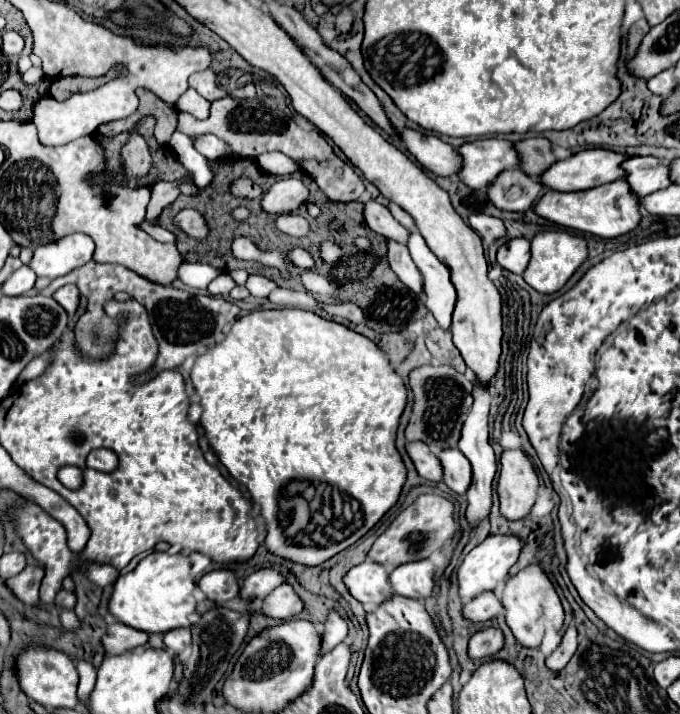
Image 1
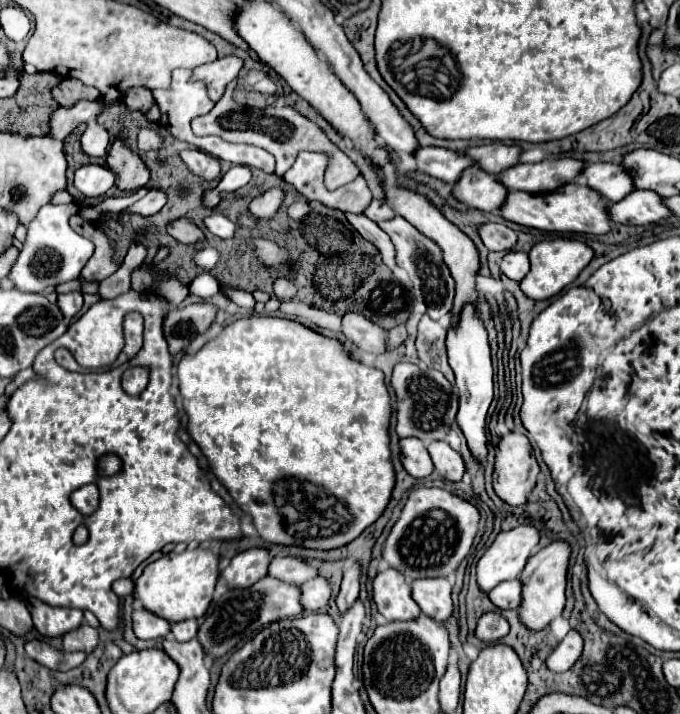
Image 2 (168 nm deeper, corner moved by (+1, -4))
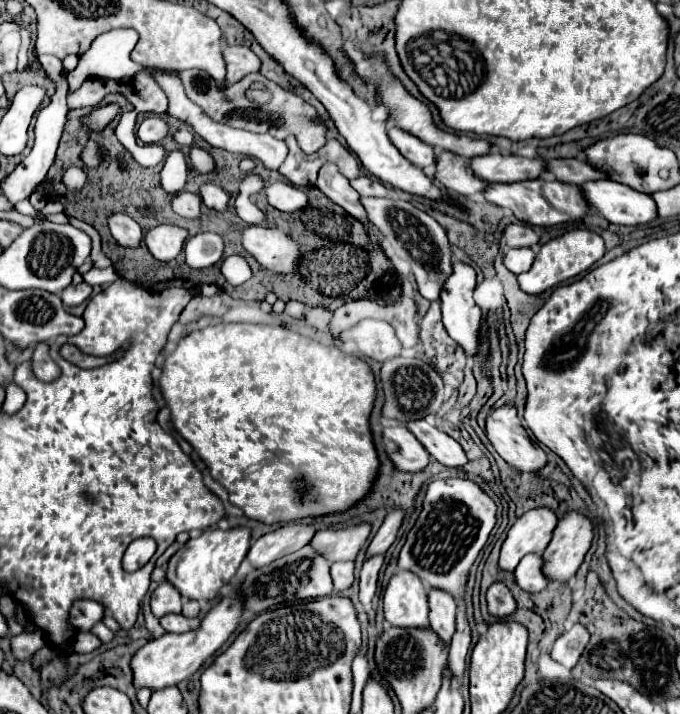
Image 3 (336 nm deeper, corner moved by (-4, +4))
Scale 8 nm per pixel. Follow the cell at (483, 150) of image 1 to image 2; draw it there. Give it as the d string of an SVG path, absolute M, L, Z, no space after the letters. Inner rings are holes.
M420 148L414 154L414 158L418 162L420 172L440 178L452 186L458 184L466 168L474 166L474 160L470 160L464 152L456 152L448 148Z

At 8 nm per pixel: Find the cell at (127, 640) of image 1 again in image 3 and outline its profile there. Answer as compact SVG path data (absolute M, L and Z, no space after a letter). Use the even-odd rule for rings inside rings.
M161 582L151 594L151 610L159 618L167 612L181 612L181 594L169 582Z

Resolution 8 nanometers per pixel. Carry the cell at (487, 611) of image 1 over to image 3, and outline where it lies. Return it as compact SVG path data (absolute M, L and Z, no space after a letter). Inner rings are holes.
M527 554L519 562L519 568L515 568L515 578L519 588L523 588L525 592L541 592L551 582L543 574L543 556L537 554Z

